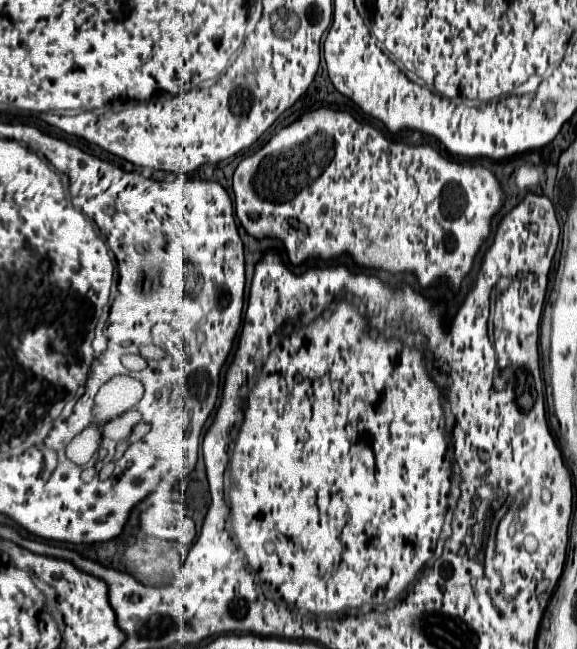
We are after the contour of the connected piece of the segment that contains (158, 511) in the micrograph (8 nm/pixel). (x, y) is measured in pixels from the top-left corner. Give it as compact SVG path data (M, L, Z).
M164 502L164 506L148 506L140 516L140 528L148 536L162 540L178 540L190 546L196 538L196 526L190 516L186 516L184 506L178 502Z

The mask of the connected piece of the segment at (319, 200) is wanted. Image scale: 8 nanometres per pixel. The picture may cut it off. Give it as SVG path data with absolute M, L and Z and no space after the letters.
M320 108L310 114L304 114L300 120L296 120L288 128L282 128L276 136L272 136L270 142L266 146L262 146L256 154L244 158L234 172L232 190L234 204L236 204L236 216L240 218L246 232L254 238L260 238L260 236L280 238L292 264L300 264L306 258L334 258L334 256L348 252L358 267L390 270L390 272L410 270L410 272L416 272L416 276L424 288L434 284L438 278L446 278L454 290L460 288L462 278L470 272L474 256L490 232L490 218L500 210L502 200L504 200L498 180L483 165L475 164L474 166L450 161L448 157L429 145L414 146L401 141L394 142L375 127L356 122L348 112L330 110L330 108Z

